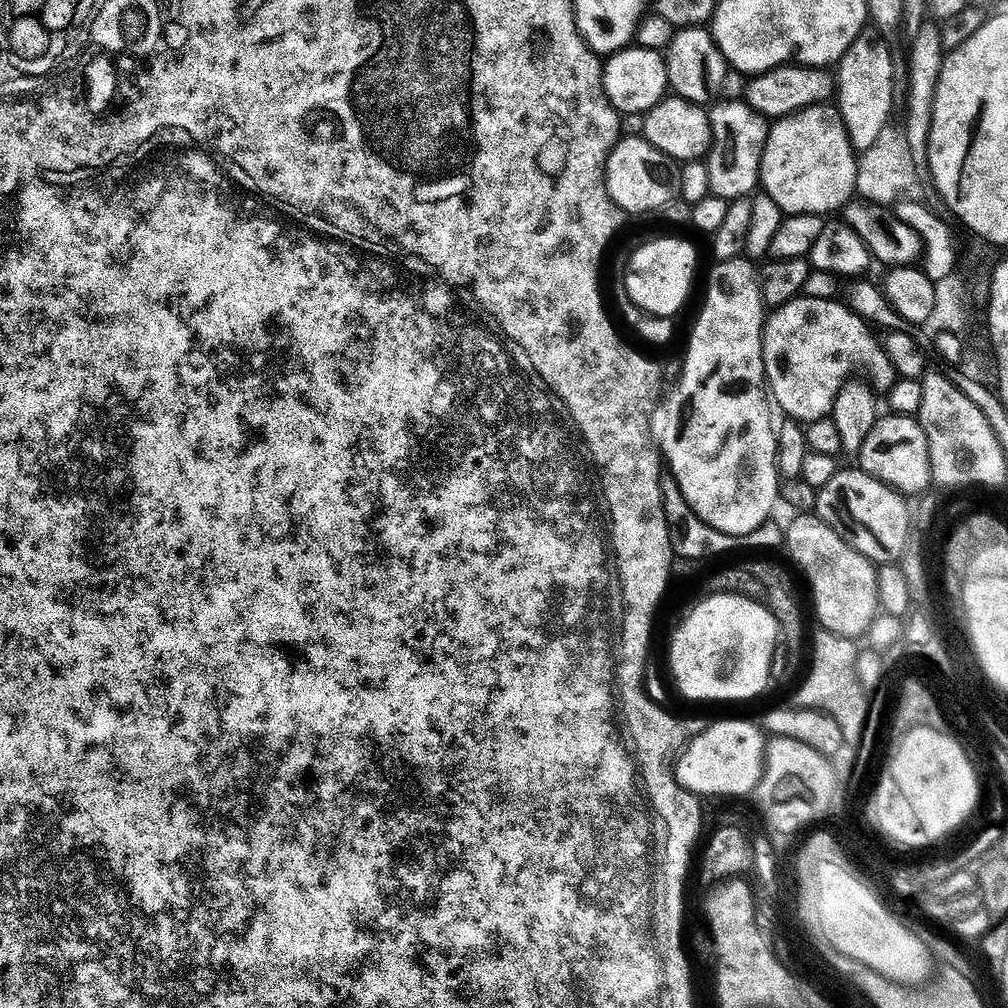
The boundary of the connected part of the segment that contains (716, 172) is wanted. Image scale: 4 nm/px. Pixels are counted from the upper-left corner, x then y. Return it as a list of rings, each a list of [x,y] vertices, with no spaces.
[[[740,101],[740,102],[728,102],[724,104],[725,102],[719,103],[718,105],[715,105],[710,112],[710,119],[712,122],[712,135],[713,135],[713,149],[709,153],[708,156],[708,171],[709,171],[709,189],[711,190],[711,193],[715,197],[719,198],[725,198],[725,200],[731,202],[735,199],[743,199],[746,197],[749,197],[752,193],[750,193],[755,187],[756,189],[759,187],[760,184],[760,162],[761,158],[764,154],[764,148],[765,143],[768,140],[768,130],[769,130],[769,123],[767,122],[767,119],[760,115],[760,113],[756,112],[753,108],[749,107],[749,105],[746,102]]]

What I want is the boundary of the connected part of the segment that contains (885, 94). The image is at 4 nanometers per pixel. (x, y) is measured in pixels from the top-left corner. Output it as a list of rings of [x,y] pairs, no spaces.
[[[868,30],[856,39],[854,46],[850,46],[850,50],[841,58],[838,65],[838,101],[840,100],[838,111],[844,119],[845,126],[848,127],[852,147],[860,154],[866,153],[874,146],[882,130],[886,130],[892,120],[892,103],[896,100],[896,64],[892,61],[892,52],[893,49],[879,31]]]

